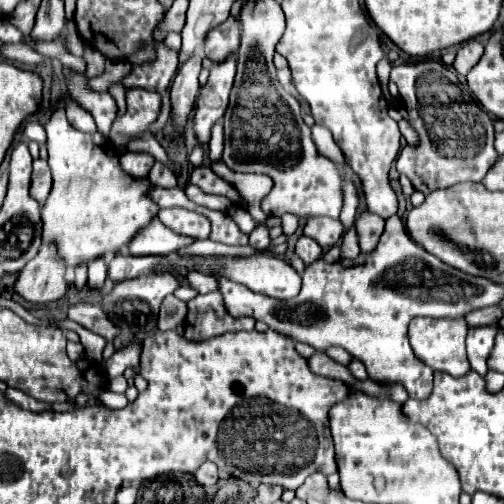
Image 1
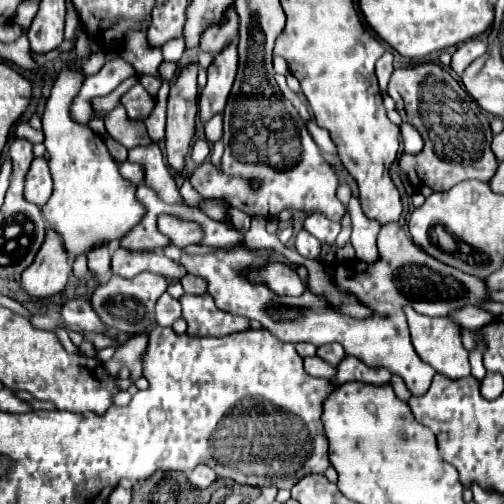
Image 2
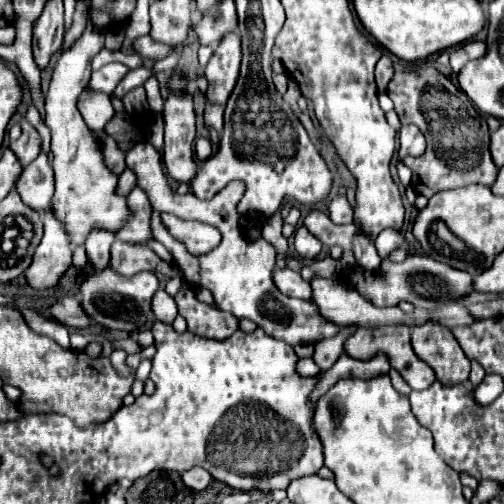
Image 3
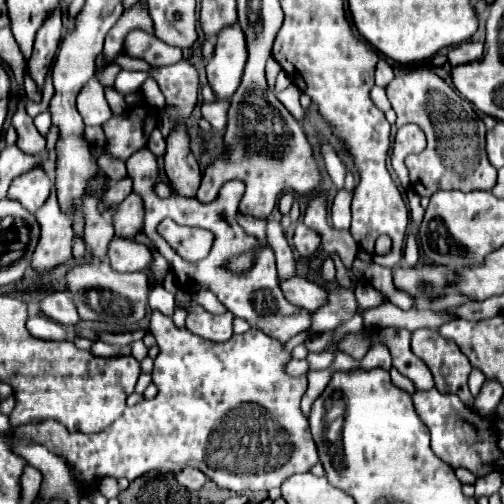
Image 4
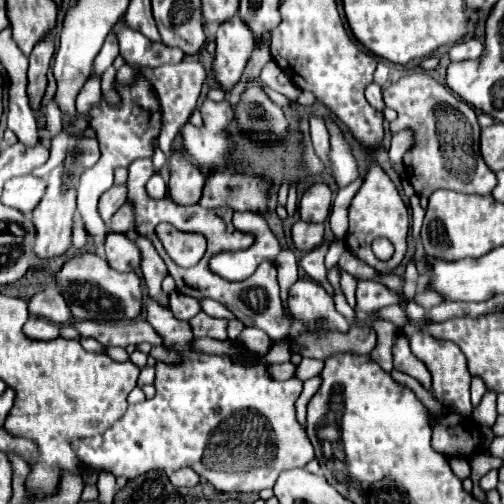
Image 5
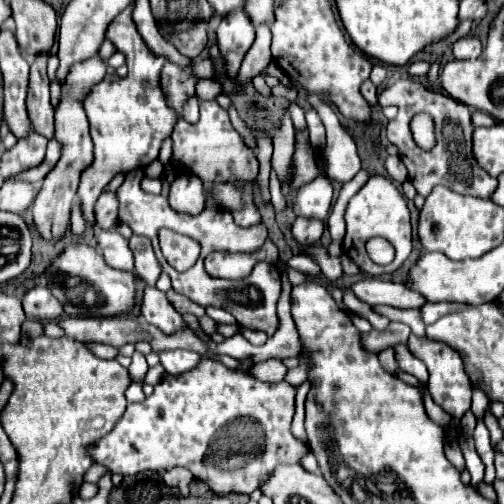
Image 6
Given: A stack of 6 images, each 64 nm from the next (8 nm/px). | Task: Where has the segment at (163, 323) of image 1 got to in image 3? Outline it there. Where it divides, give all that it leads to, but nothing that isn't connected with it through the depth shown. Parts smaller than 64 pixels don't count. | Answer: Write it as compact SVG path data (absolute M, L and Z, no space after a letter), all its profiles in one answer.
M158 290L156 292L156 296L152 298L152 310L154 310L156 318L166 322L166 324L172 324L176 314L178 314L176 302L174 302L174 298L166 290Z

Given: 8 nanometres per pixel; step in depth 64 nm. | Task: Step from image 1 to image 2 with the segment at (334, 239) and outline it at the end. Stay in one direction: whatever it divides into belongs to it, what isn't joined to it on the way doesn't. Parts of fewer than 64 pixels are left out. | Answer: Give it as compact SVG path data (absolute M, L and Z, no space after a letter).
M314 212L314 214L310 214L310 216L304 220L304 228L306 228L312 236L316 236L322 244L332 246L334 240L336 240L336 236L338 236L340 230L342 230L342 224L328 220L328 218L326 218L324 214L320 214L320 212Z

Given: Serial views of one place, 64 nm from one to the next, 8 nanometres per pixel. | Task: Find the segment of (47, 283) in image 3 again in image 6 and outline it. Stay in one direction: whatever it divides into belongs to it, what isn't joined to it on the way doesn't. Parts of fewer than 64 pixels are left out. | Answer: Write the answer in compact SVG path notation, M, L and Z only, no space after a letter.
M96 54L80 64L74 64L72 72L68 72L68 76L64 80L60 104L56 106L56 140L62 146L60 160L50 170L50 174L44 178L44 182L36 194L36 200L32 204L32 216L34 216L36 230L46 240L54 240L54 238L64 236L66 226L68 226L68 218L70 218L70 206L72 206L74 196L76 196L80 172L94 160L92 158L92 138L88 134L88 120L86 120L86 112L82 108L82 102L84 102L86 92L94 84L98 84L104 78L104 74L106 74L106 62L100 60L100 56Z

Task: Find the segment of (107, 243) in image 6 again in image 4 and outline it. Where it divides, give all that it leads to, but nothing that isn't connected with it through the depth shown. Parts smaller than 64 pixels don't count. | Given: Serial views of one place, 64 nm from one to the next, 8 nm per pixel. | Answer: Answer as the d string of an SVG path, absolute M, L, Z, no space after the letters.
M114 236L108 246L108 262L116 272L138 272L150 264L150 250L132 238Z

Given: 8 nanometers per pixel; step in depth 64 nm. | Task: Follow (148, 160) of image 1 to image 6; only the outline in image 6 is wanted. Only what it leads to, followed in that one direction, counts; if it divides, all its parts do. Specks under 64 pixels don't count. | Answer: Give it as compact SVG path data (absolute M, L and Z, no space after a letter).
M104 192L94 208L96 216L96 226L102 230L110 230L118 218L118 200L112 192Z

